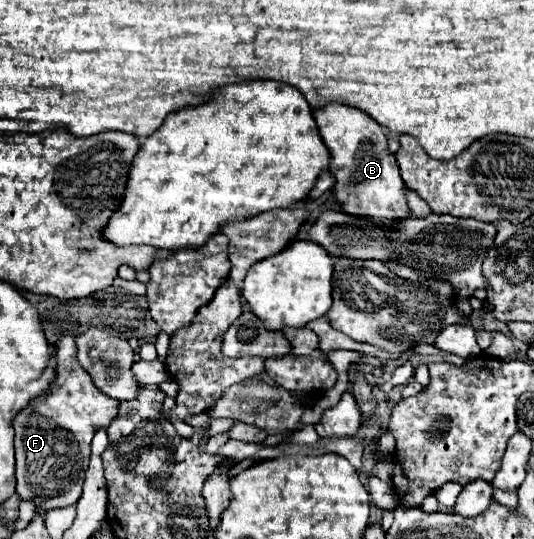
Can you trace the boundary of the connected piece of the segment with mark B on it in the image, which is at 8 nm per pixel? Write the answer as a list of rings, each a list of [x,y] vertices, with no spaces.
[[[329,104],[313,114],[319,136],[331,156],[327,170],[335,178],[333,194],[341,210],[351,216],[369,218],[369,222],[381,228],[395,228],[399,220],[409,218],[411,210],[405,196],[405,182],[399,174],[395,156],[387,150],[383,128],[361,110],[345,104]]]

